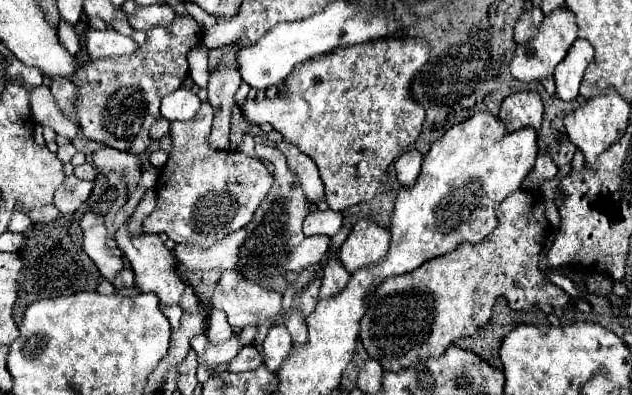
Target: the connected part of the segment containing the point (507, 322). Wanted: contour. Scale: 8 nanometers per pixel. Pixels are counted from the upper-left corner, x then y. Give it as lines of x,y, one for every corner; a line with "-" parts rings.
501,302
499,306
493,308
493,316
487,322
487,326
483,326
483,330
479,330
475,336
459,340
457,346
479,354
487,364
503,370
501,358
499,358
501,342
519,324
547,324
547,316
541,310
517,312
517,310
511,310
507,302

